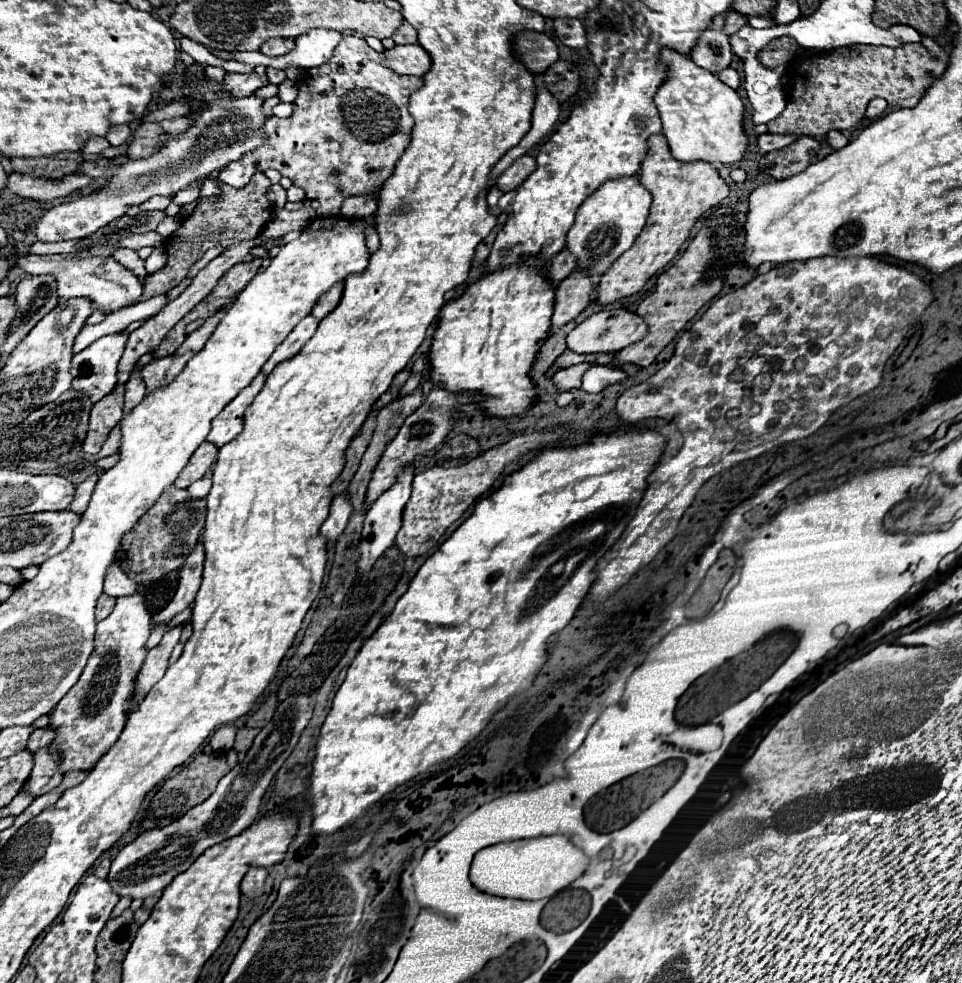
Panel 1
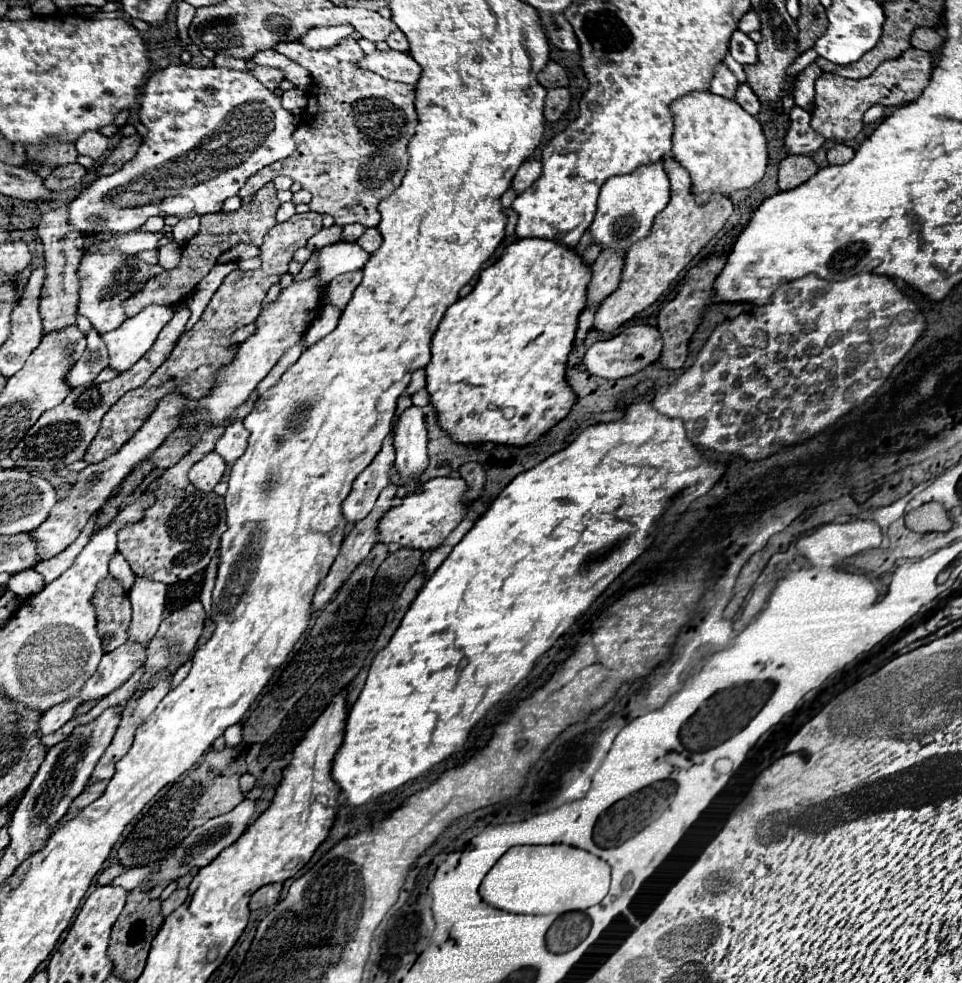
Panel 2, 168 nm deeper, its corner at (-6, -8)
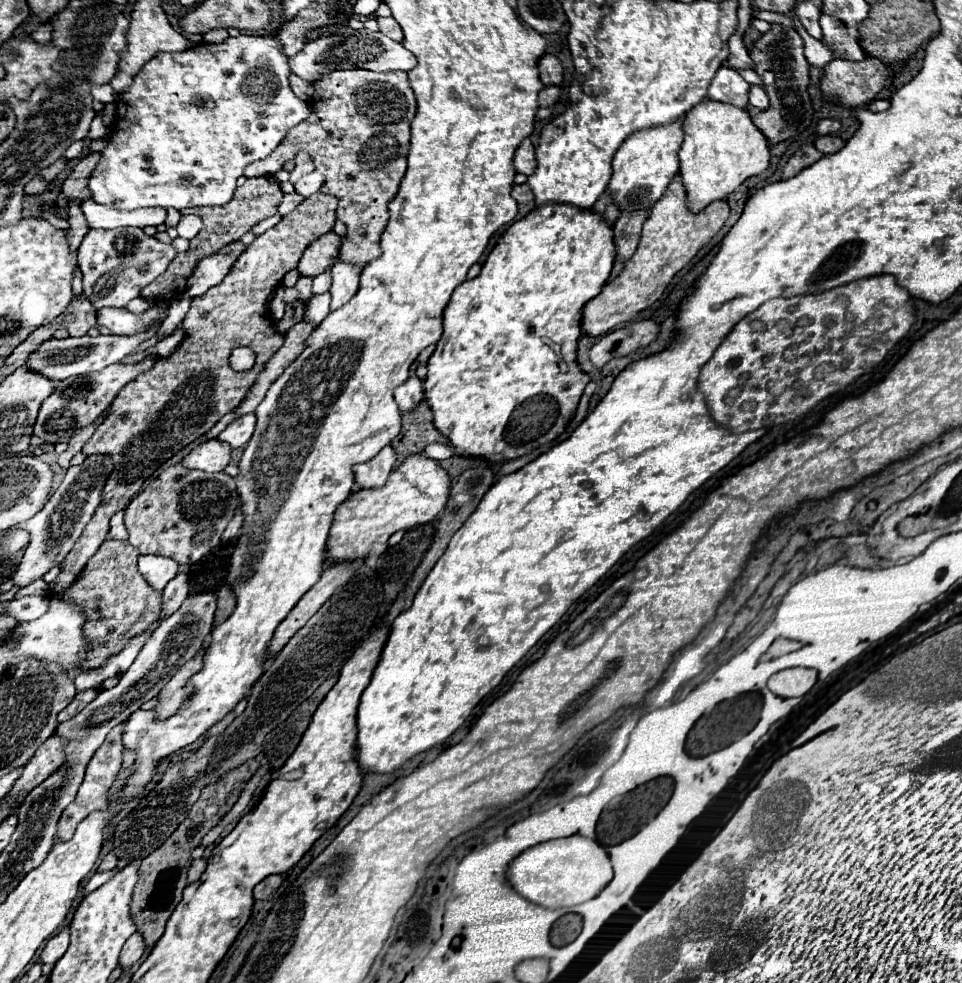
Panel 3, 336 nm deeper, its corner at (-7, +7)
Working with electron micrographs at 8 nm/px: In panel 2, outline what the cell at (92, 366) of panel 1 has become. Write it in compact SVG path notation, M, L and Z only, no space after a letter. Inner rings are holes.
M147 307L135 317L129 317L121 327L103 333L103 341L109 351L109 369L123 373L133 363L137 363L147 349L151 349L151 343L155 341L155 335L169 323L173 317L173 311L169 307Z

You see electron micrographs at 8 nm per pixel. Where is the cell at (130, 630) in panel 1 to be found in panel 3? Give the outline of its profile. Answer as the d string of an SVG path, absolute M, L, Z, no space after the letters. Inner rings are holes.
M146 554L138 558L138 568L140 568L140 574L152 584L152 588L162 590L176 576L180 564L172 558Z

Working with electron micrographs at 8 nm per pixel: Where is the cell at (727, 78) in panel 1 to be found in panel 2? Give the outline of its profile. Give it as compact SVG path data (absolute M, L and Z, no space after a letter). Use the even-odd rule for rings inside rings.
M743 83L743 85L737 87L735 101L737 101L737 103L739 103L747 113L751 113L751 115L757 115L759 109L761 109L761 103L759 103L757 95L751 91L751 87L749 87L747 83Z

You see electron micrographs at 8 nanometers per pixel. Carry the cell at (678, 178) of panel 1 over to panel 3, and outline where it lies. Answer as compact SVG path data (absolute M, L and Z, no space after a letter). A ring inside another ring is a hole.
M676 176L664 196L650 208L650 216L644 222L642 238L634 256L624 264L624 270L614 280L606 282L602 292L584 306L580 324L582 332L590 338L604 336L614 326L630 322L638 312L660 300L672 278L698 254L702 246L706 246L720 232L728 214L730 208L724 200L716 200L702 212L692 214L686 208L686 192L680 182L680 176Z

